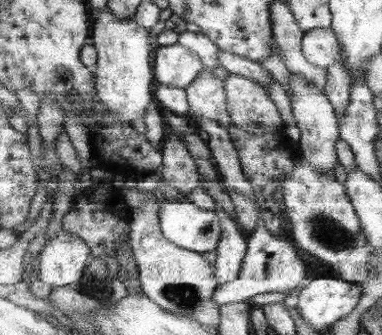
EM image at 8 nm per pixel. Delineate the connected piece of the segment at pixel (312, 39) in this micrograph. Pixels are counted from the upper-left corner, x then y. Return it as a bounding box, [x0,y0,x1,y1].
[303,27,342,68]

